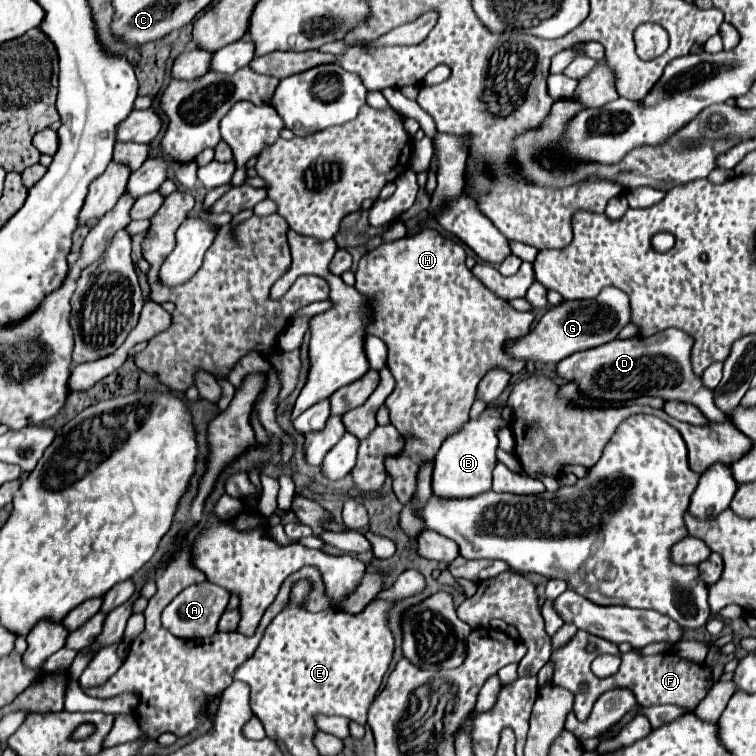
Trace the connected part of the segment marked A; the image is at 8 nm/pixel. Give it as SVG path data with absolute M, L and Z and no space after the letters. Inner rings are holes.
M201 582L195 586L185 588L177 598L173 598L173 602L163 610L163 626L179 638L205 638L205 636L213 636L213 632L217 632L217 622L221 618L221 614L225 612L225 606L229 602L229 592L223 590L217 584L211 582Z

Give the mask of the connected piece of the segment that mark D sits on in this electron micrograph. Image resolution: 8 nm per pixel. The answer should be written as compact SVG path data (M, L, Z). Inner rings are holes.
M677 328L657 332L649 338L613 340L561 360L557 364L557 376L565 382L577 382L579 392L591 400L625 402L639 396L659 396L663 400L695 404L711 422L729 422L725 412L713 404L711 390L703 386L701 378L693 376L689 360L691 344L693 340Z

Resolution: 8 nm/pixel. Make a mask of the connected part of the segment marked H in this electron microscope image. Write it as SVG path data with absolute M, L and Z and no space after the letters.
M421 228L415 234L407 234L401 240L381 244L367 252L359 260L355 278L355 290L369 300L367 332L385 342L389 352L387 368L395 378L395 390L385 404L393 426L405 436L405 450L397 458L389 458L387 468L393 476L393 492L401 504L407 504L415 492L419 466L433 458L433 446L441 446L445 436L461 430L465 420L469 420L469 410L475 402L475 390L481 378L493 368L501 368L509 374L517 374L525 368L525 362L509 360L509 356L505 356L503 342L529 332L533 314L519 312L511 308L507 300L489 292L465 266L463 246L441 236L433 228Z

